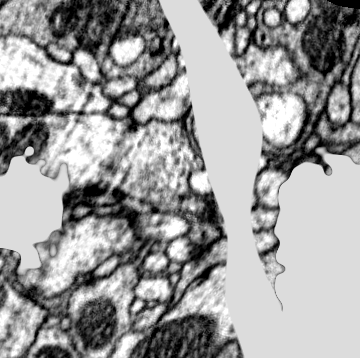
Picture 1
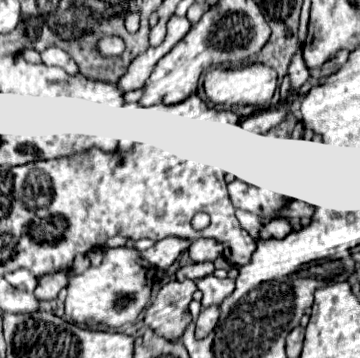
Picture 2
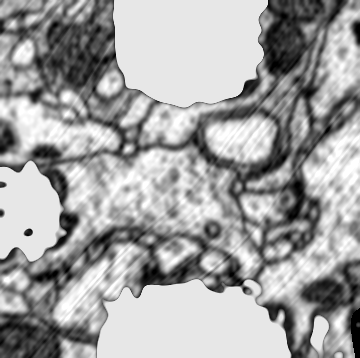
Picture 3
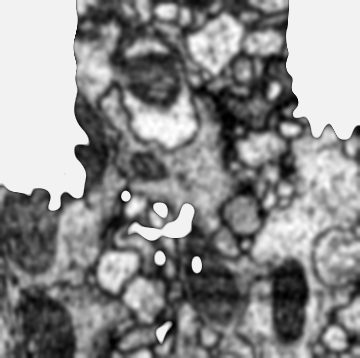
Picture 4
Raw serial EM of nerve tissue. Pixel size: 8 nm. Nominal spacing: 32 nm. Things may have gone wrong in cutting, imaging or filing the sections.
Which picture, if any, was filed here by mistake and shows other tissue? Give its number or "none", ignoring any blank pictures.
4

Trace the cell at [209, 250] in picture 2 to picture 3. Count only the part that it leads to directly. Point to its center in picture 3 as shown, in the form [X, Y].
[213, 263]

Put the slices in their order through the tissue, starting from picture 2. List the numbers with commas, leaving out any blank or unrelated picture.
2, 3, 1

